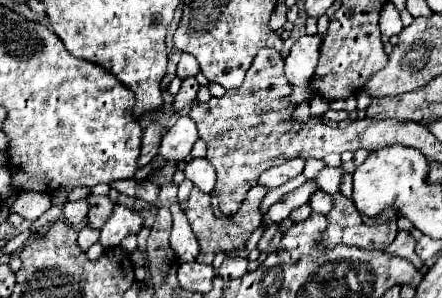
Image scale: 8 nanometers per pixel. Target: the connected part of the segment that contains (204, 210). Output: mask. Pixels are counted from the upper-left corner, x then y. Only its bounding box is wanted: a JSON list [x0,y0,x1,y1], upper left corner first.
[185,185,267,263]

